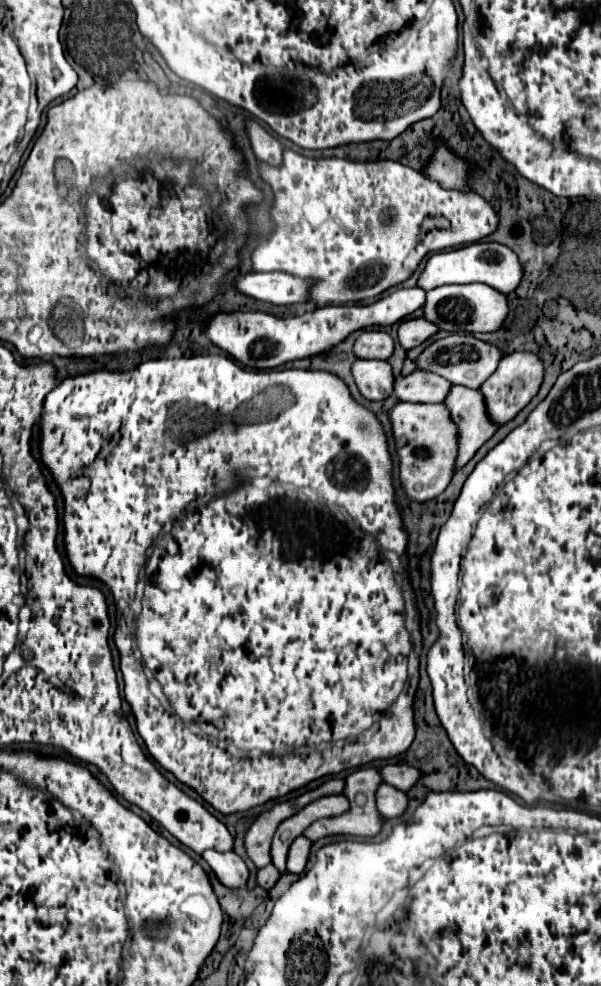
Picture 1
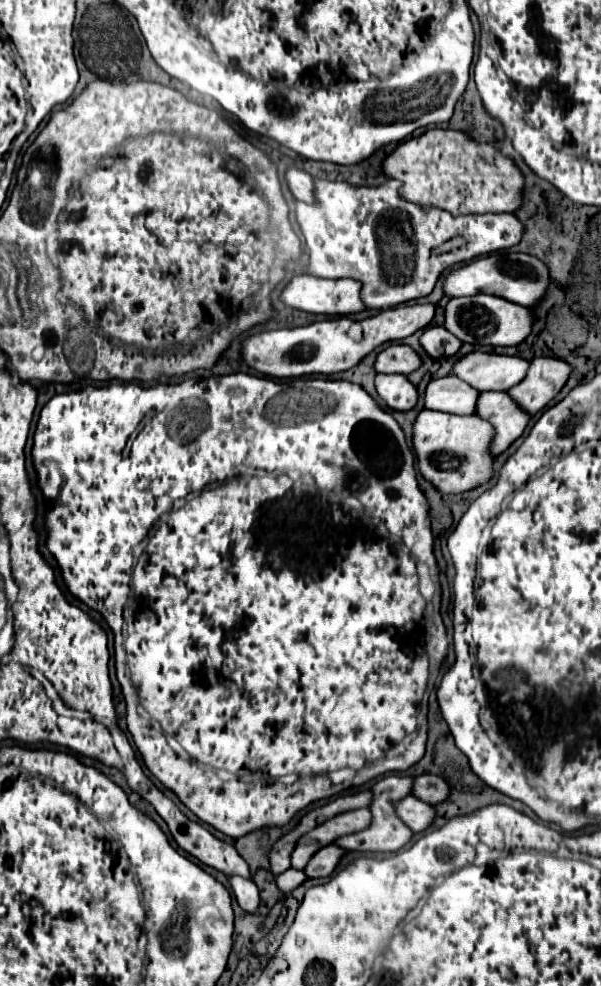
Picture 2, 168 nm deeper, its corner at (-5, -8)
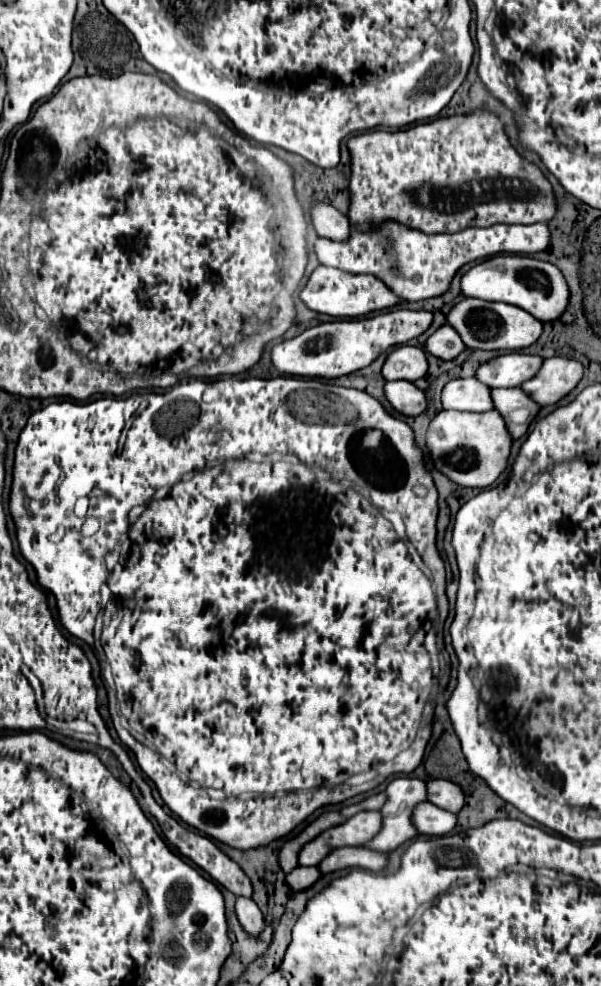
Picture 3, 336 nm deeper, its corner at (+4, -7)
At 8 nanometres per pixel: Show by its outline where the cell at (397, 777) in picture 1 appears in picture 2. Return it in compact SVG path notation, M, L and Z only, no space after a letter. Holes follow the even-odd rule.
M425 774L415 778L413 796L417 796L419 800L425 800L427 804L433 804L433 806L441 804L449 798L449 794L451 794L451 786L441 776Z

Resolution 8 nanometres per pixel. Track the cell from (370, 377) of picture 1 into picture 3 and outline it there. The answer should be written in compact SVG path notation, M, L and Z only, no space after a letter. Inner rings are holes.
M386 381L384 395L388 403L402 415L420 415L426 409L424 391L410 381Z

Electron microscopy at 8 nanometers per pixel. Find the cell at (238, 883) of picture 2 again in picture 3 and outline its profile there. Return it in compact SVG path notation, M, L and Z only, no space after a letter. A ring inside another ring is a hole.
M236 897L236 915L240 925L250 933L250 935L260 935L264 929L264 917L258 905L250 897Z

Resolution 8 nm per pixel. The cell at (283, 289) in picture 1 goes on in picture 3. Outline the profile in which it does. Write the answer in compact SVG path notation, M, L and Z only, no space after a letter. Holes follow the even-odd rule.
M334 267L314 269L306 287L300 291L300 301L312 311L332 317L362 317L372 311L388 309L398 303L396 295L374 275L352 275Z

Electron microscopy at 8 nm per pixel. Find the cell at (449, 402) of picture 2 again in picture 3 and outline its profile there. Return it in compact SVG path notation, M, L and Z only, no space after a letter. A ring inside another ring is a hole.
M474 377L452 379L442 389L442 407L456 411L490 411L494 409L490 387L484 387Z

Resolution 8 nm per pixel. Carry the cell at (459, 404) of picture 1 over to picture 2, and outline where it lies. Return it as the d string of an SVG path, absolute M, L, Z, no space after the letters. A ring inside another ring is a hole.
M483 392L477 414L495 426L493 452L505 452L527 428L531 414L525 412L507 392Z

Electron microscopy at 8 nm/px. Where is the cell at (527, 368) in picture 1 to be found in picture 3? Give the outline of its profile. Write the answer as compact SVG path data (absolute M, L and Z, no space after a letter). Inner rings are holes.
M566 357L544 359L538 375L522 383L522 391L528 393L540 407L558 403L566 393L570 393L582 379L582 365Z

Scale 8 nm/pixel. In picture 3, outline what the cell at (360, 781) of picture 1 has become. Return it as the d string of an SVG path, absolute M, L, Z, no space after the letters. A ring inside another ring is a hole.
M396 777L386 785L386 803L382 805L382 827L364 847L380 853L390 853L404 841L418 835L410 823L410 813L416 803L426 801L426 783L414 777Z

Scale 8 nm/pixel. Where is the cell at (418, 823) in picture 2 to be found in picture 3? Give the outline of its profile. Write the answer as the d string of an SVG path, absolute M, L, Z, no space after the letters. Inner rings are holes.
M428 801L418 803L412 811L412 825L422 835L446 835L456 825L456 815L448 813Z

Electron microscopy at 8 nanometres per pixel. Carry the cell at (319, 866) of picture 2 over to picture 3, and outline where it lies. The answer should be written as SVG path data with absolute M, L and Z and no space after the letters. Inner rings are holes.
M338 847L330 851L320 863L320 873L332 873L346 867L364 867L370 871L378 871L386 865L386 855L370 851L366 847Z

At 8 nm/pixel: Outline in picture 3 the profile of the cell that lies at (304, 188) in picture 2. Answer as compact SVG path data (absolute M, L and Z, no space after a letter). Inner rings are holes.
M318 199L310 201L310 219L314 231L320 237L330 237L340 241L348 237L348 217L324 201Z

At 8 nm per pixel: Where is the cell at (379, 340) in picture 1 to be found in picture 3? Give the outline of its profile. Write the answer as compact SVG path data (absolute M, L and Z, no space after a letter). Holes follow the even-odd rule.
M410 345L396 347L382 365L382 377L386 381L396 381L396 379L416 381L424 377L426 371L428 371L428 361L424 351Z

